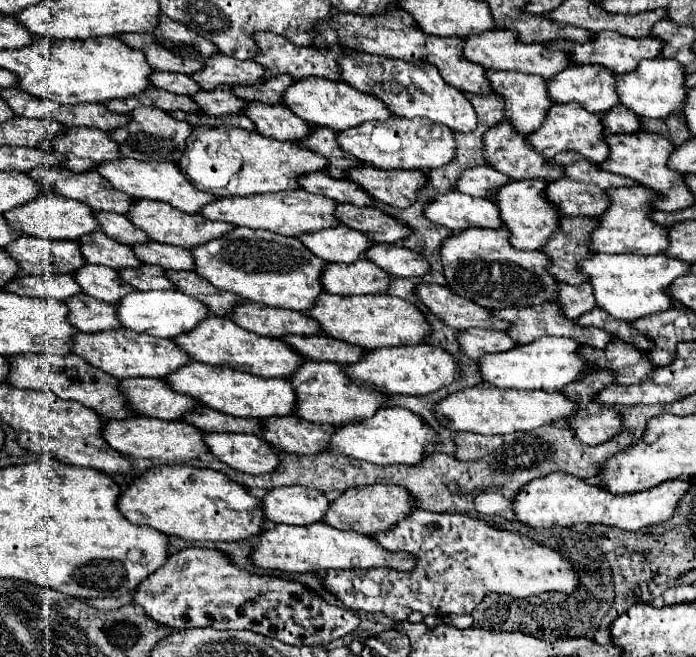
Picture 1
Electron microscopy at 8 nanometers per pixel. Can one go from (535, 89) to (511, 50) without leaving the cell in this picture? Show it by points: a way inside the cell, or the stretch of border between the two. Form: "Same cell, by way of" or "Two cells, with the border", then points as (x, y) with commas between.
Two cells, with the border (487, 71), (494, 72), (502, 70), (509, 72), (522, 72), (525, 74), (542, 76), (544, 79), (546, 79)

